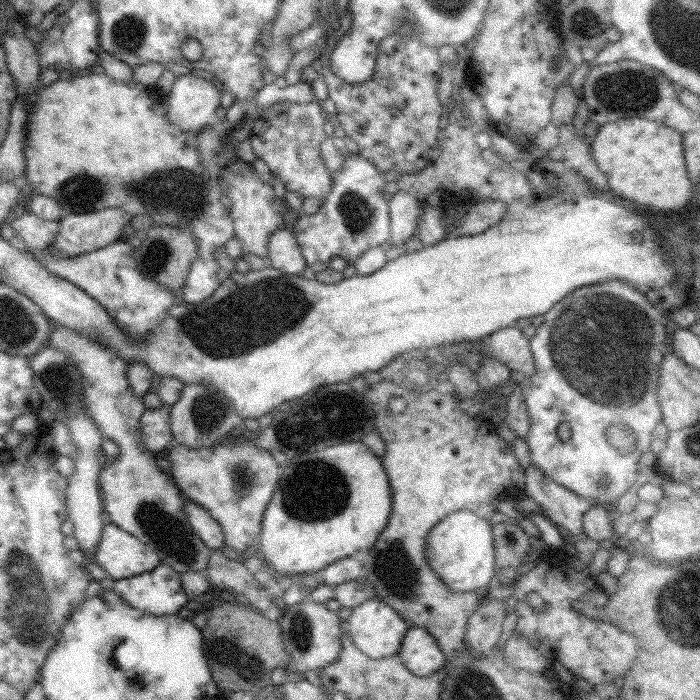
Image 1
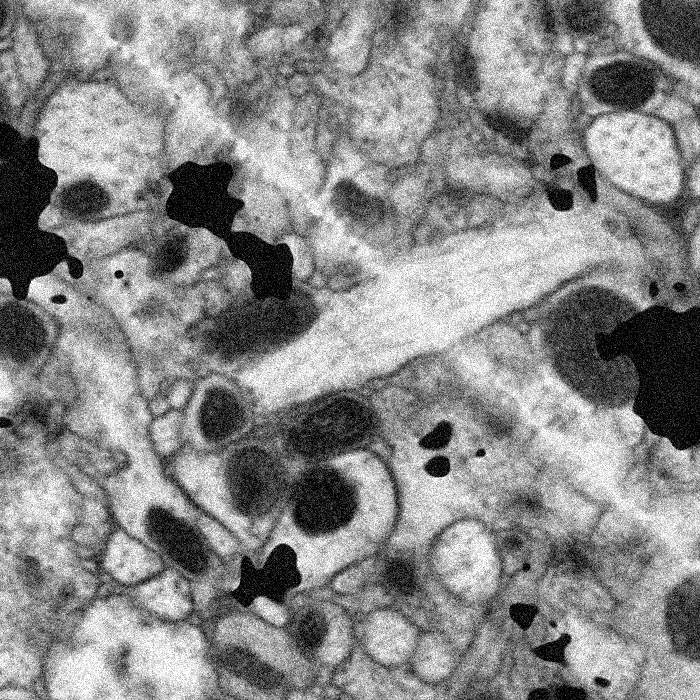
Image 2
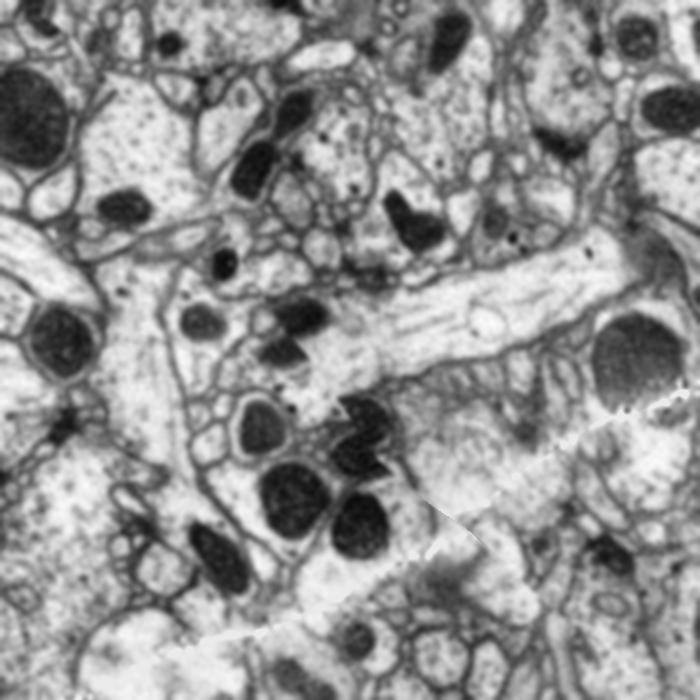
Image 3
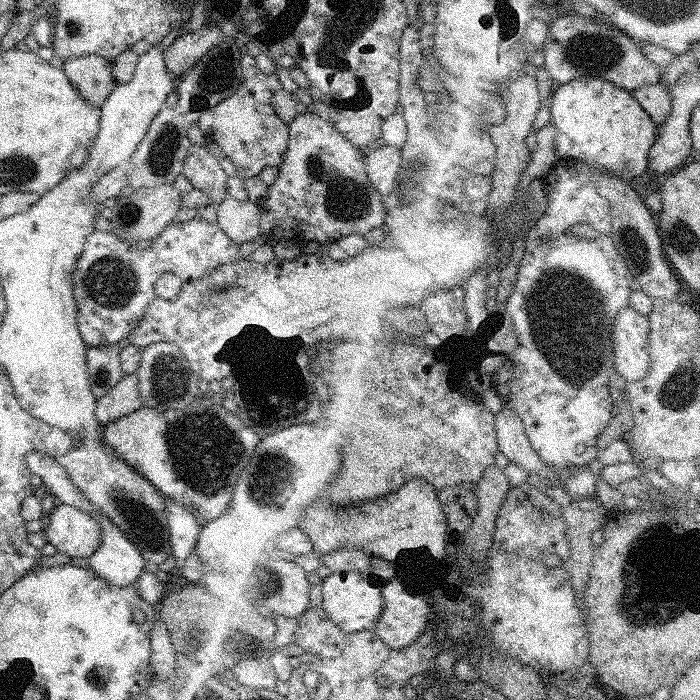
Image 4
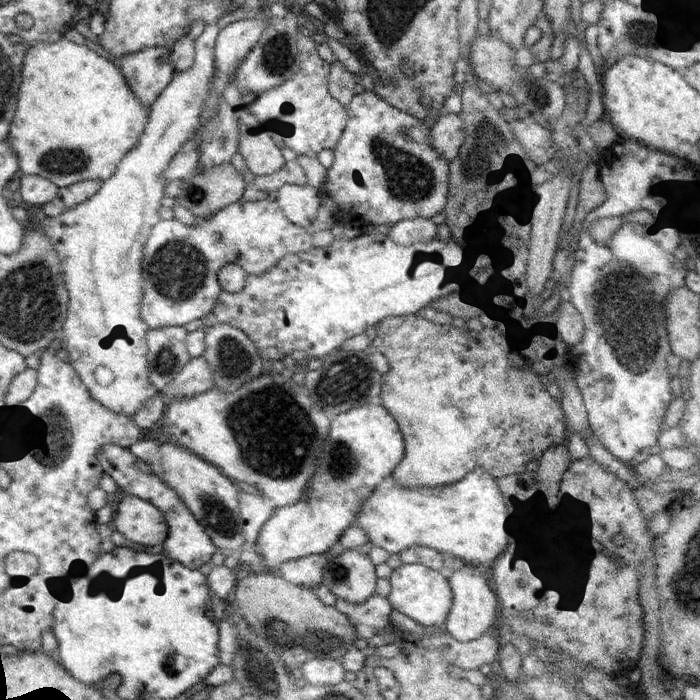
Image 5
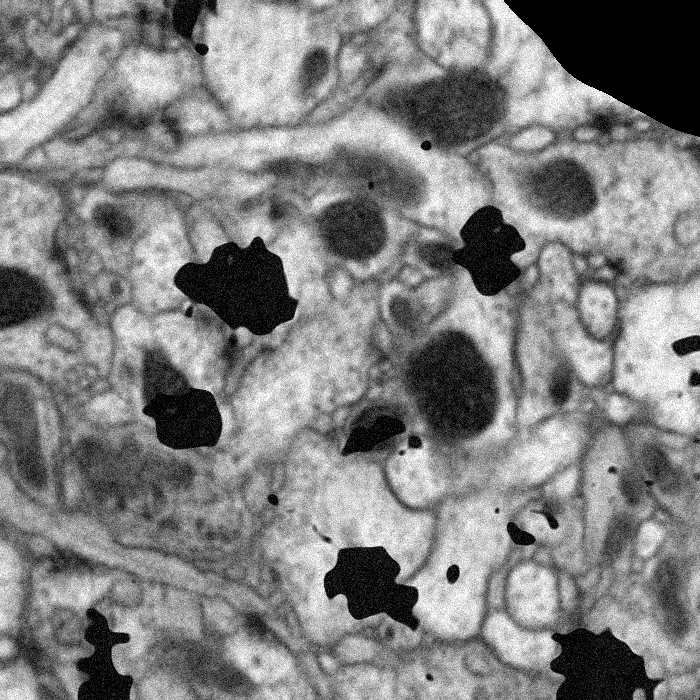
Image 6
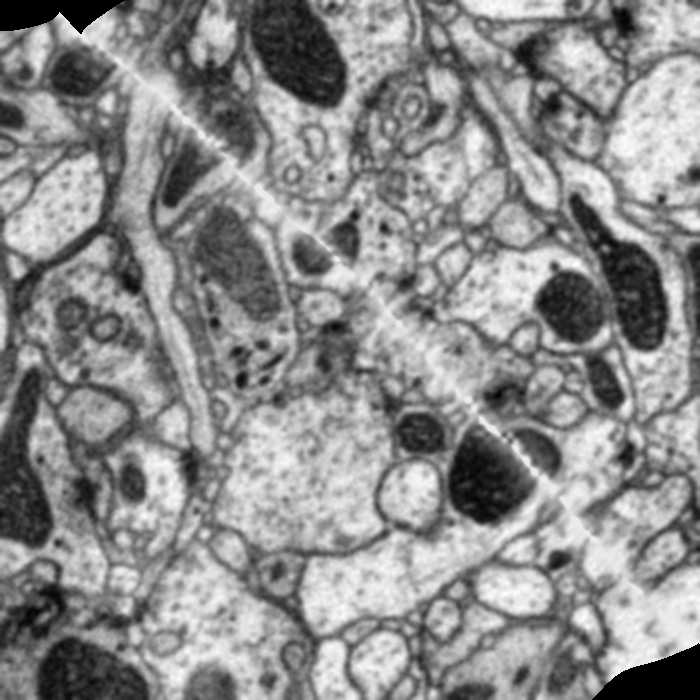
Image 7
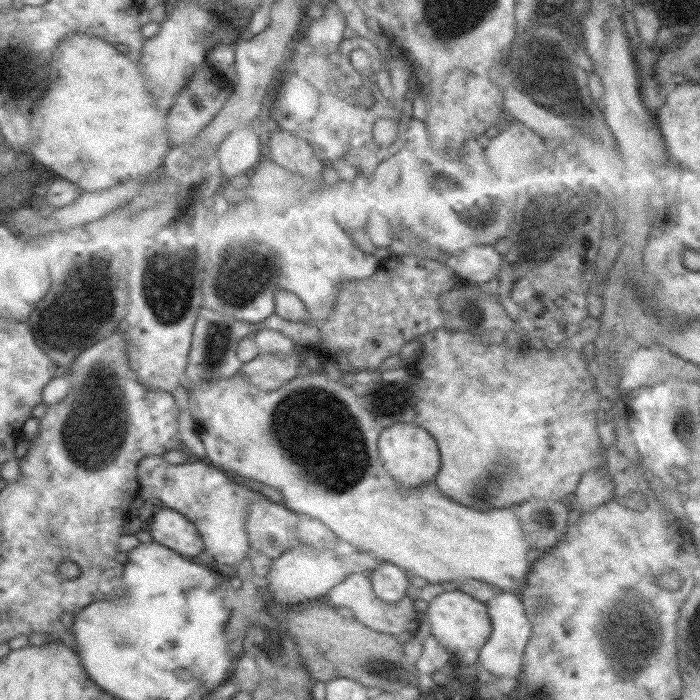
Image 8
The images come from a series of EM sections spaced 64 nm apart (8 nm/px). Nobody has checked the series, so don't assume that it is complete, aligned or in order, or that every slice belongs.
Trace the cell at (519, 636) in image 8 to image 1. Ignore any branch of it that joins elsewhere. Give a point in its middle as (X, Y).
(419, 653)

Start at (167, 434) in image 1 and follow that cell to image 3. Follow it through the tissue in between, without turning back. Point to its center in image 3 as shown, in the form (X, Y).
(208, 448)

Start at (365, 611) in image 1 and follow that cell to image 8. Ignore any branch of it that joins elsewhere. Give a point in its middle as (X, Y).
(463, 625)

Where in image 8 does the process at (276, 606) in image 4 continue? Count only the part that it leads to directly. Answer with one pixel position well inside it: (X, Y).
(389, 583)

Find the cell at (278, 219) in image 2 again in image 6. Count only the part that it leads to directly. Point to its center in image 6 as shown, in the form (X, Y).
(210, 241)

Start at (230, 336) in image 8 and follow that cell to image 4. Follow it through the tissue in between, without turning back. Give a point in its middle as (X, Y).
(105, 370)

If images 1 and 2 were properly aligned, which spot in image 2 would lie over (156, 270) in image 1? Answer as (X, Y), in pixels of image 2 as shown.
(164, 277)

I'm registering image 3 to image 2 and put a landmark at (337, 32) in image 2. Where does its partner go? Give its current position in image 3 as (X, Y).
(389, 48)

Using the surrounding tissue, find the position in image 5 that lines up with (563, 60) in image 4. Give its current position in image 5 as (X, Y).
(610, 45)

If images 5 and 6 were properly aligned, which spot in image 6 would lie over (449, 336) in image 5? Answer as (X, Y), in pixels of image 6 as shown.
(291, 499)

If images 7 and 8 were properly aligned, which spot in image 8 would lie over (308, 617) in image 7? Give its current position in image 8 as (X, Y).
(523, 569)

